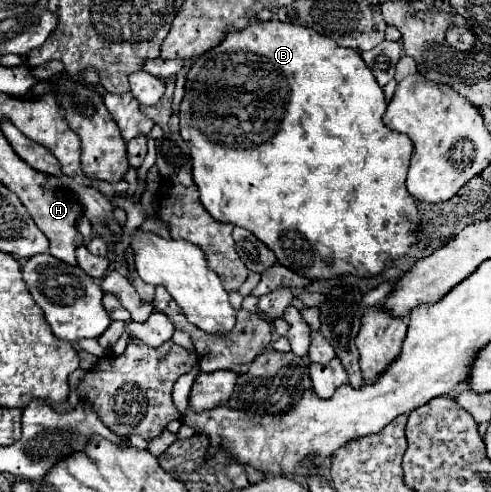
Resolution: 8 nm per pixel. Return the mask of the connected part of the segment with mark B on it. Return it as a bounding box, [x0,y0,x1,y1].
[181,19,417,281]

